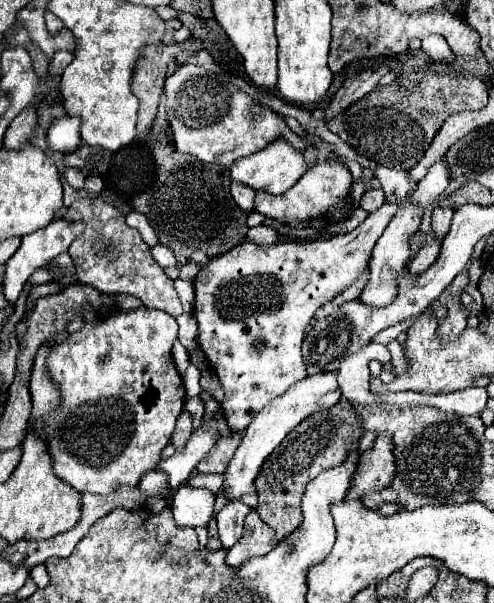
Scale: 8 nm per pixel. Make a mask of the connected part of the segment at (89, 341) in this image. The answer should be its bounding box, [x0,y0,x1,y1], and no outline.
[34,306,186,494]

